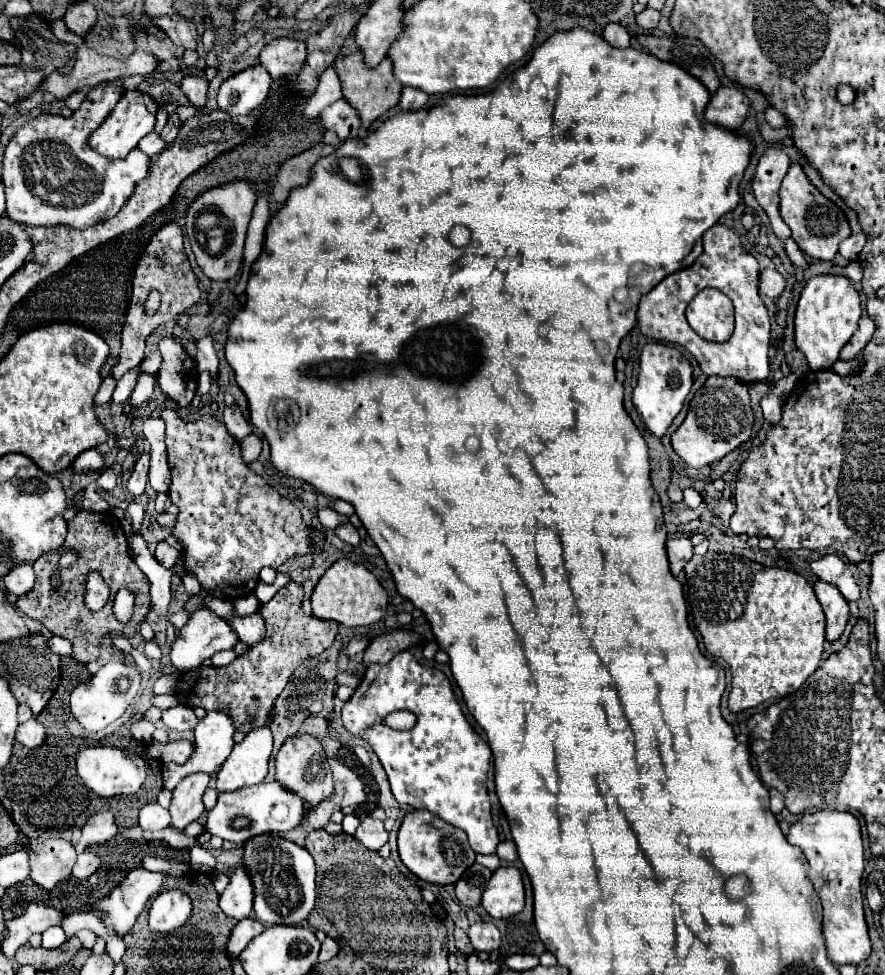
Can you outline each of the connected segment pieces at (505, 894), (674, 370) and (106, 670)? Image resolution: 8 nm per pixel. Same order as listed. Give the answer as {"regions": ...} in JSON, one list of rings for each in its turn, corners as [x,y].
{"regions":[[[[499,867],[483,891],[481,905],[493,919],[509,919],[525,905],[523,879],[515,867]]],[[[647,343],[641,353],[641,371],[637,387],[633,389],[633,405],[641,413],[647,429],[655,437],[663,437],[673,423],[673,419],[679,415],[683,401],[693,385],[693,369],[689,361],[671,345],[659,345],[659,343]]],[[[108,663],[91,677],[89,683],[73,689],[73,693],[71,693],[71,713],[89,733],[101,731],[107,725],[111,725],[113,721],[117,721],[127,711],[129,703],[133,701],[137,689],[139,689],[139,683],[141,683],[139,671],[133,665]]]]}

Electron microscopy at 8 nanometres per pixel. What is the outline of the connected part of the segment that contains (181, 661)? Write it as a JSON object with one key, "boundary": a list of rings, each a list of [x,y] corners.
{"boundary":[[[197,609],[189,617],[187,625],[179,629],[171,643],[169,657],[179,671],[189,671],[197,669],[205,659],[213,657],[213,653],[233,649],[237,641],[237,635],[225,619],[217,617],[209,609]]]}

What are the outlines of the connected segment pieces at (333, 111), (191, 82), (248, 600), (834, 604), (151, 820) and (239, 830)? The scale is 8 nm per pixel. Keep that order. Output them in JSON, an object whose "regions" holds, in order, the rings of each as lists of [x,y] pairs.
{"regions":[[[[343,99],[325,107],[319,117],[321,117],[321,125],[327,131],[335,131],[341,141],[355,137],[359,133],[359,127],[361,127],[357,111]]],[[[185,75],[181,79],[181,91],[187,95],[187,99],[197,109],[205,109],[205,105],[207,105],[207,89],[209,89],[209,81],[203,79],[203,77]]],[[[249,593],[249,595],[245,595],[245,597],[237,597],[237,599],[233,601],[233,607],[235,607],[235,611],[237,611],[239,615],[249,615],[249,613],[255,613],[255,611],[257,611],[259,601],[257,601],[257,597],[255,597],[253,593]]],[[[827,581],[815,583],[815,595],[823,607],[823,613],[827,617],[827,641],[835,641],[841,637],[847,619],[849,619],[849,605],[845,597],[841,597],[841,591],[837,591],[835,585],[829,585]]],[[[149,803],[139,811],[139,825],[147,831],[157,831],[169,827],[171,817],[169,811],[163,809],[159,803]]],[[[277,781],[259,783],[247,789],[237,789],[237,793],[219,793],[215,807],[207,811],[207,823],[203,827],[203,833],[217,835],[223,841],[239,845],[249,837],[261,835],[267,831],[273,831],[273,833],[289,831],[297,827],[305,817],[307,813],[303,809],[303,801],[297,795],[285,791]]]]}

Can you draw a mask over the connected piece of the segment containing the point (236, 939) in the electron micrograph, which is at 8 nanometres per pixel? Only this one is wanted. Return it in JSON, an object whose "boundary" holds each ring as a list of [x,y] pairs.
{"boundary":[[[247,917],[247,919],[241,919],[235,929],[231,931],[231,937],[229,937],[229,943],[227,943],[227,955],[233,959],[233,957],[239,957],[239,953],[245,949],[245,945],[257,937],[261,931],[263,931],[263,923],[253,919],[253,917]]]}

